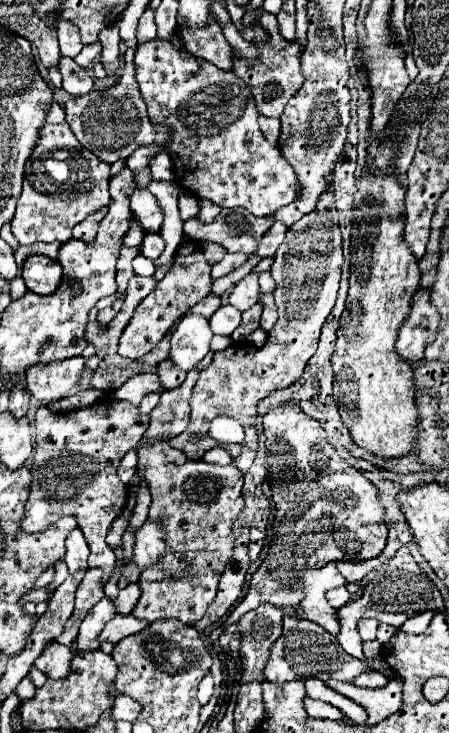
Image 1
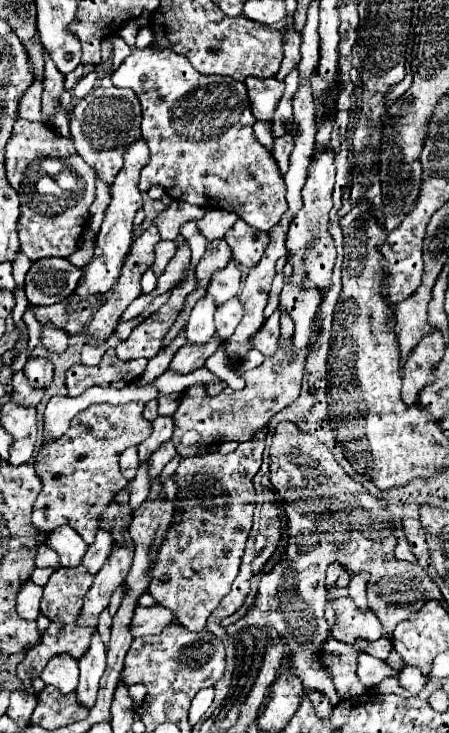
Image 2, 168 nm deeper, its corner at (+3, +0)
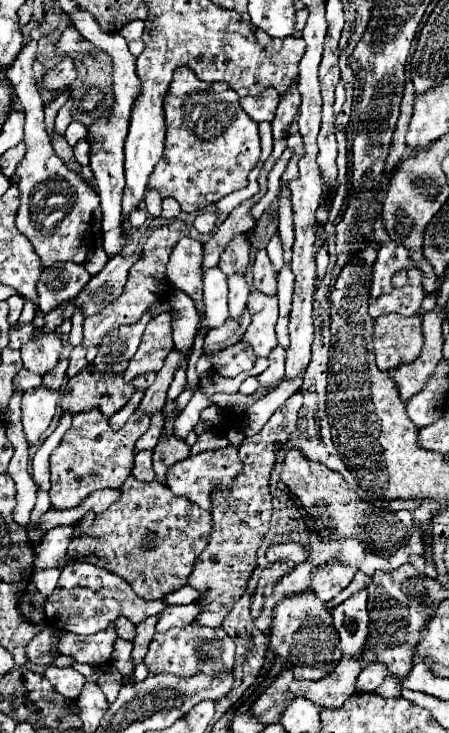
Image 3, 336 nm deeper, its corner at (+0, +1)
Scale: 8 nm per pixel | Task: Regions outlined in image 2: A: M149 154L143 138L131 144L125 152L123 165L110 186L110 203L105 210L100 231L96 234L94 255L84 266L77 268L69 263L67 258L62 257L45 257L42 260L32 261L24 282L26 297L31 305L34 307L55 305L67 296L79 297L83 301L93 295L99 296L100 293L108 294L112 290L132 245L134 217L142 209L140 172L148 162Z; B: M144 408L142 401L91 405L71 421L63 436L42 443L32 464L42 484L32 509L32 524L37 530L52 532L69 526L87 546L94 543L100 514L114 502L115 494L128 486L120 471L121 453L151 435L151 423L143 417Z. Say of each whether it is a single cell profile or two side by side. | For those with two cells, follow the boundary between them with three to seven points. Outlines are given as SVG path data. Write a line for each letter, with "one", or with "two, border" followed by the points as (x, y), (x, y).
A: two, border (80, 268), (80, 278), (70, 296)
B: one

